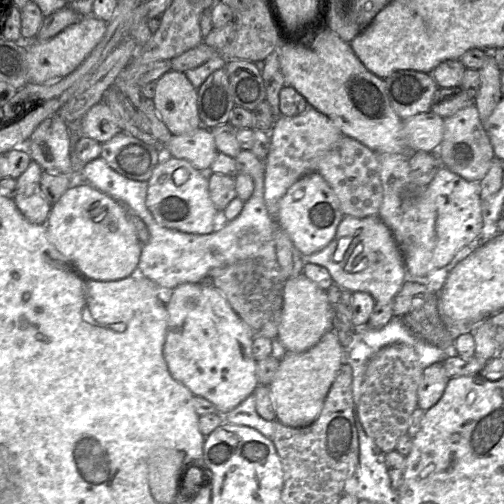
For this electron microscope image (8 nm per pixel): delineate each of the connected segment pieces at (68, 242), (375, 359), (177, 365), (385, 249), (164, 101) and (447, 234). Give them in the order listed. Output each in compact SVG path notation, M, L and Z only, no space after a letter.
M78 176L76 185L52 205L46 227L50 242L87 278L115 281L130 277L137 270L143 245L123 206Z
M393 344L378 351L368 362L362 395L358 405L358 415L363 429L381 453L395 450L399 438L407 434L413 412L418 408L417 390L424 368L421 366L415 349L406 344Z
M185 283L176 287L169 296L167 308L167 331L163 346L163 356L171 376L188 388L193 395L211 402L218 414L225 415L258 386L257 361L253 357L253 340L248 326L232 309L225 297L212 285Z
M344 216L330 243L322 250L304 256L305 263L323 266L329 271L334 284L352 293L366 292L376 303L383 304L393 301L401 290L406 275L403 256L394 236L378 216Z
M171 70L156 81L152 99L172 135L187 134L202 126L197 97L198 89L185 72Z
M443 166L439 167L427 188L437 212L436 245L430 261L430 271L433 271L448 265L463 247L481 241L483 202L479 182L467 181Z

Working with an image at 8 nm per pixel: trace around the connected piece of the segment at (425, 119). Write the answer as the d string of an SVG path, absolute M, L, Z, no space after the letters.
M429 111L406 120L403 125L412 151L436 152L444 136L444 119Z

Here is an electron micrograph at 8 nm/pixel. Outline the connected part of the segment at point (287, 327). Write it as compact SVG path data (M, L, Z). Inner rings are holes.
M302 273L287 279L283 291L283 309L279 324L277 340L286 351L302 353L316 345L322 336L333 329L334 309L326 290Z

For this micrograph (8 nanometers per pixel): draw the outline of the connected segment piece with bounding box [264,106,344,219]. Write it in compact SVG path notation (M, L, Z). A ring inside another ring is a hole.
M311 106L301 115L279 118L273 127L269 153L264 161L264 201L274 219L287 190L304 175L316 172L321 157L342 137L344 135L333 121Z

